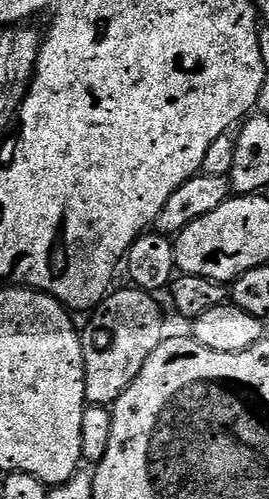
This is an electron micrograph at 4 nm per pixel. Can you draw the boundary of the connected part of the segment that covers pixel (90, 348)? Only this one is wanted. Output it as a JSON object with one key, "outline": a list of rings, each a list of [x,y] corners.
{"outline":[[[127,286],[111,291],[106,299],[93,309],[86,329],[81,329],[86,399],[91,404],[112,406],[132,386],[136,374],[144,370],[144,362],[152,358],[152,350],[167,339],[166,320],[155,297],[142,288]]]}

